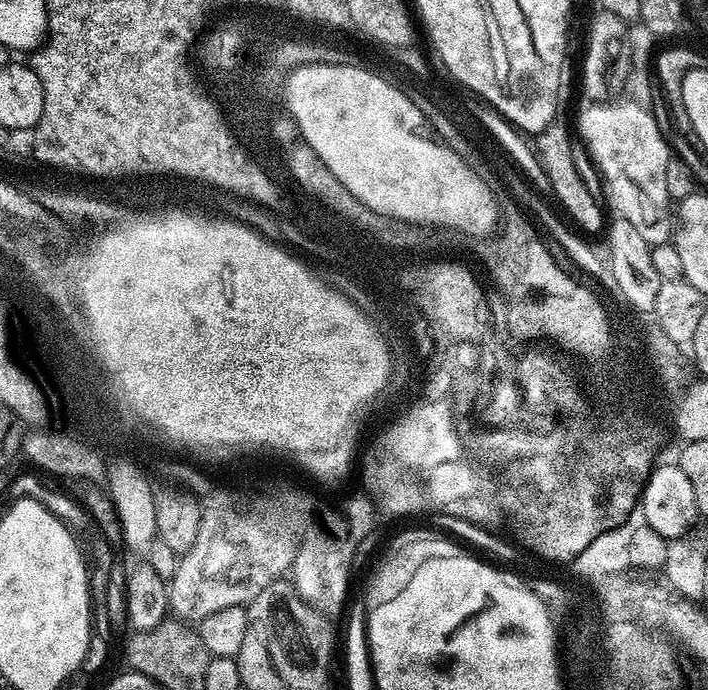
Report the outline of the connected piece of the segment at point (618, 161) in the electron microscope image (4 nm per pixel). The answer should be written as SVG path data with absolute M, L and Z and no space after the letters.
M616 106L614 108L598 108L593 111L585 107L580 116L579 139L583 141L592 163L598 169L598 176L604 179L604 196L608 199L607 207L612 207L613 217L630 222L633 233L645 244L667 244L674 236L674 201L666 190L666 166L670 157L668 144L664 141L664 132L660 124L642 106Z

